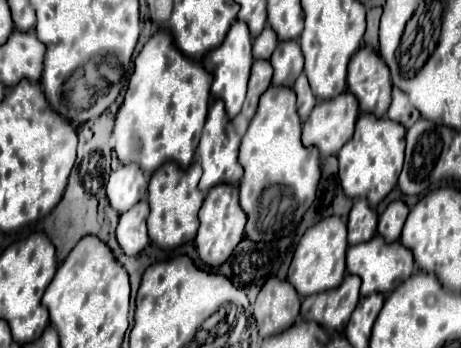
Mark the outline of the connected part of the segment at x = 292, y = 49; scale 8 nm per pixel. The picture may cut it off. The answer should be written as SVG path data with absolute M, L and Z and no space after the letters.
M280 42L278 48L274 50L272 56L272 66L274 66L274 86L288 86L292 88L296 78L302 74L304 68L304 56L298 46L298 42Z

